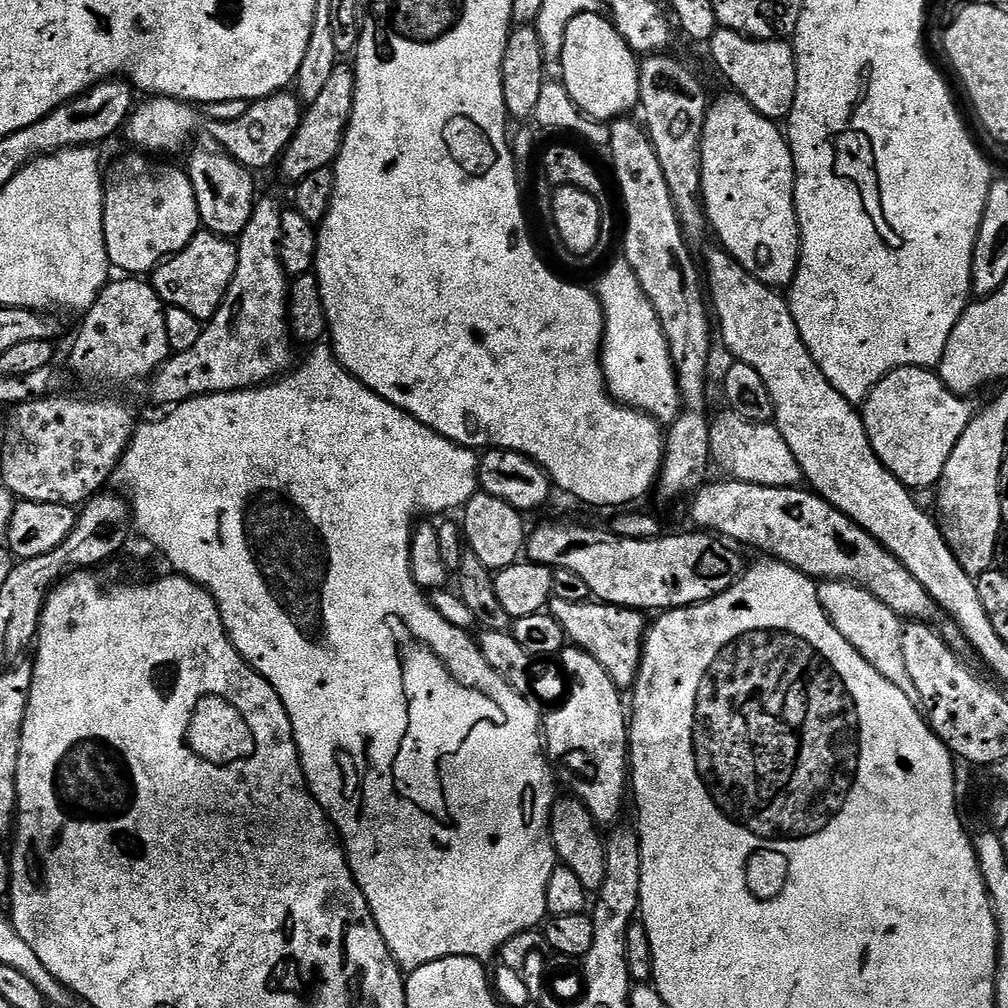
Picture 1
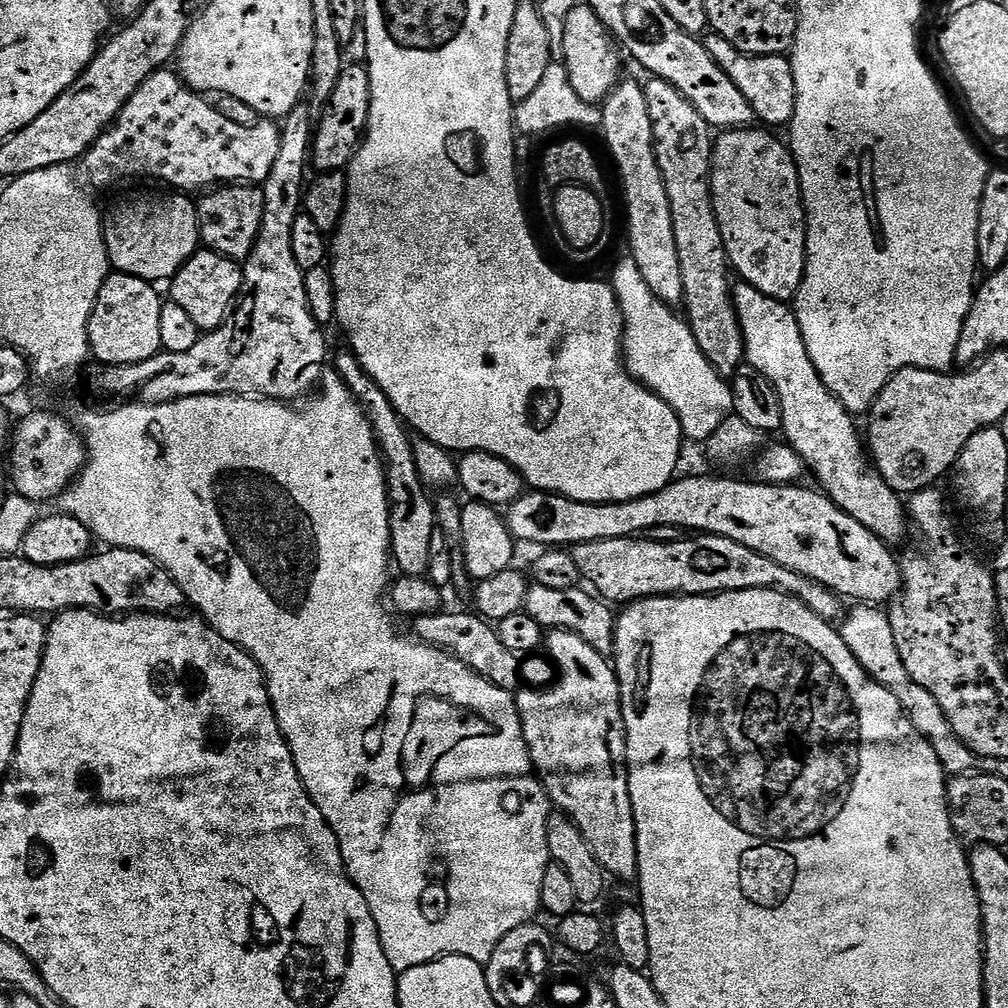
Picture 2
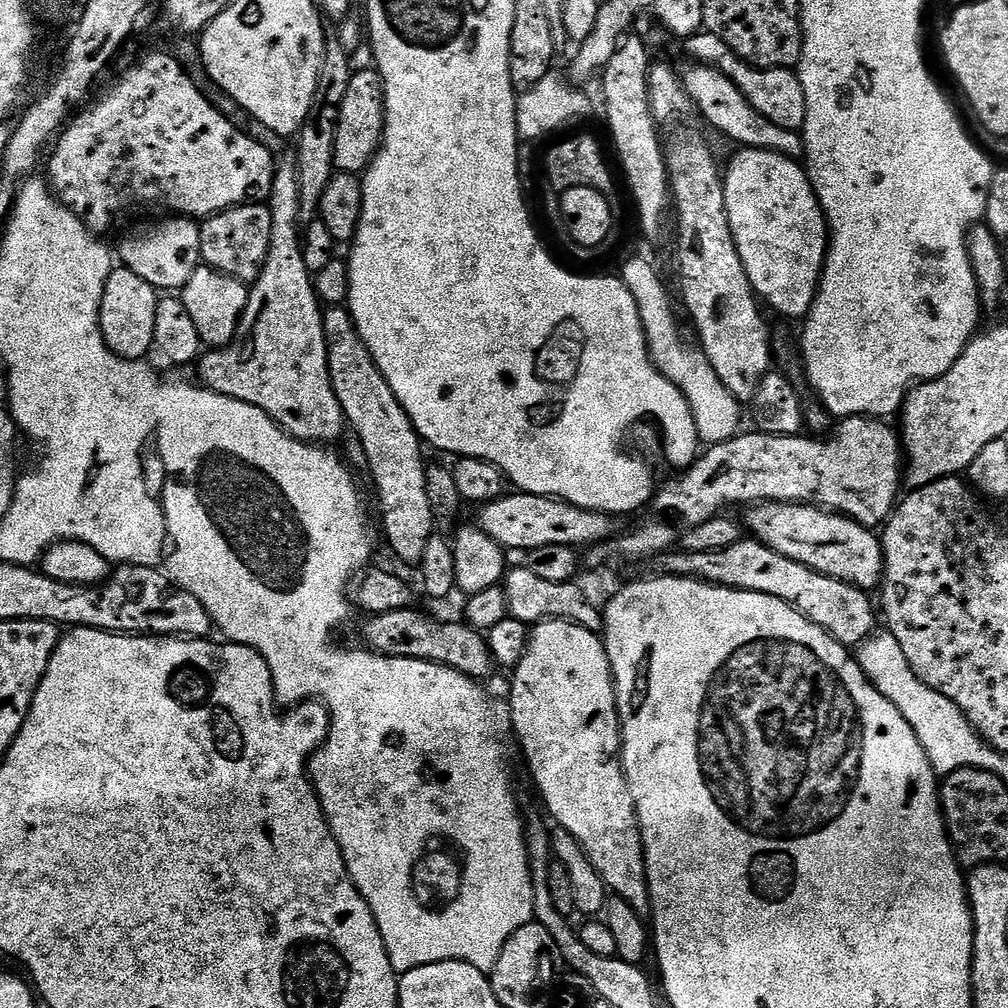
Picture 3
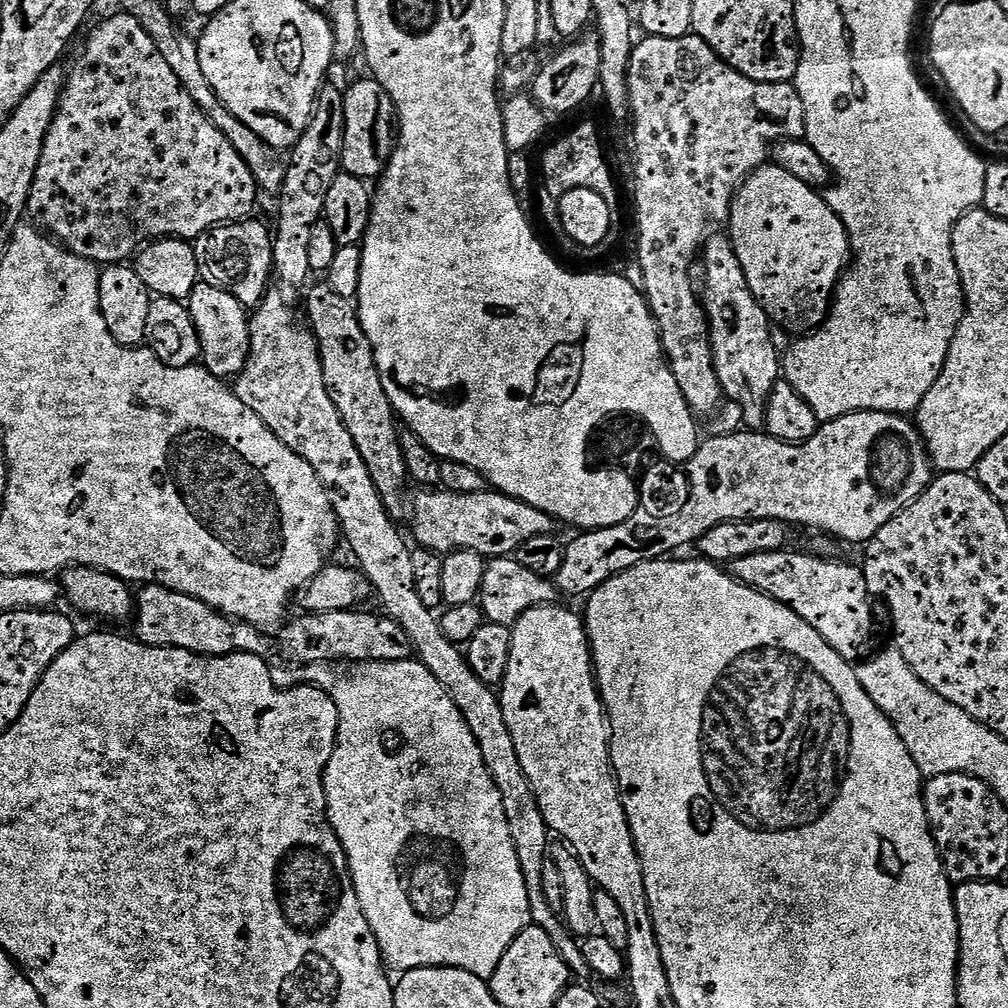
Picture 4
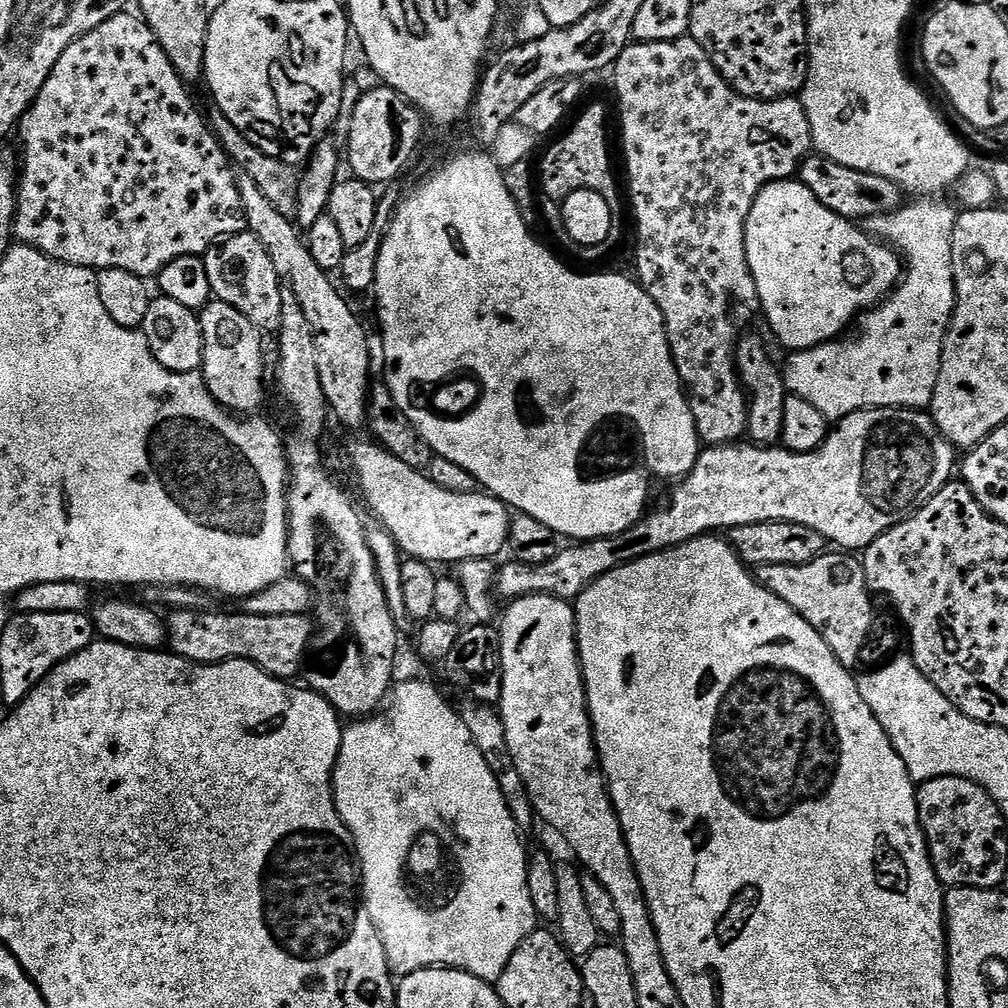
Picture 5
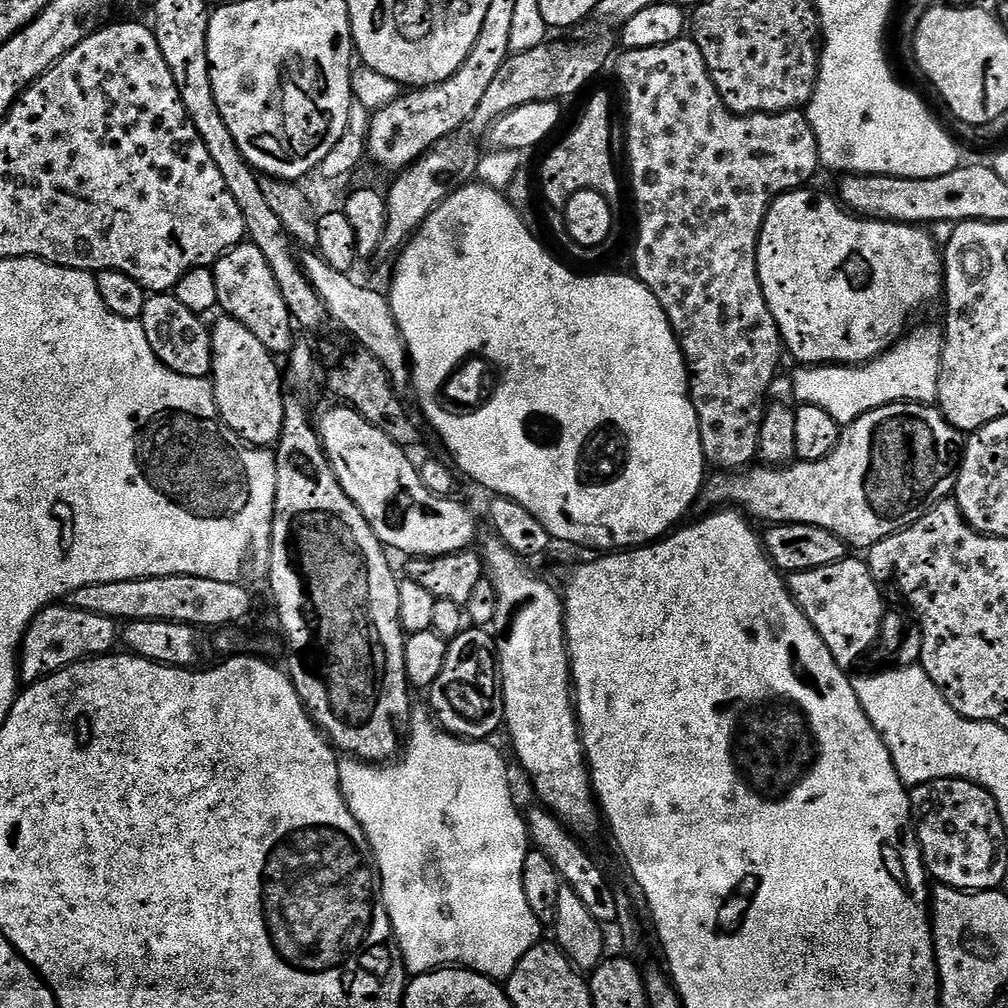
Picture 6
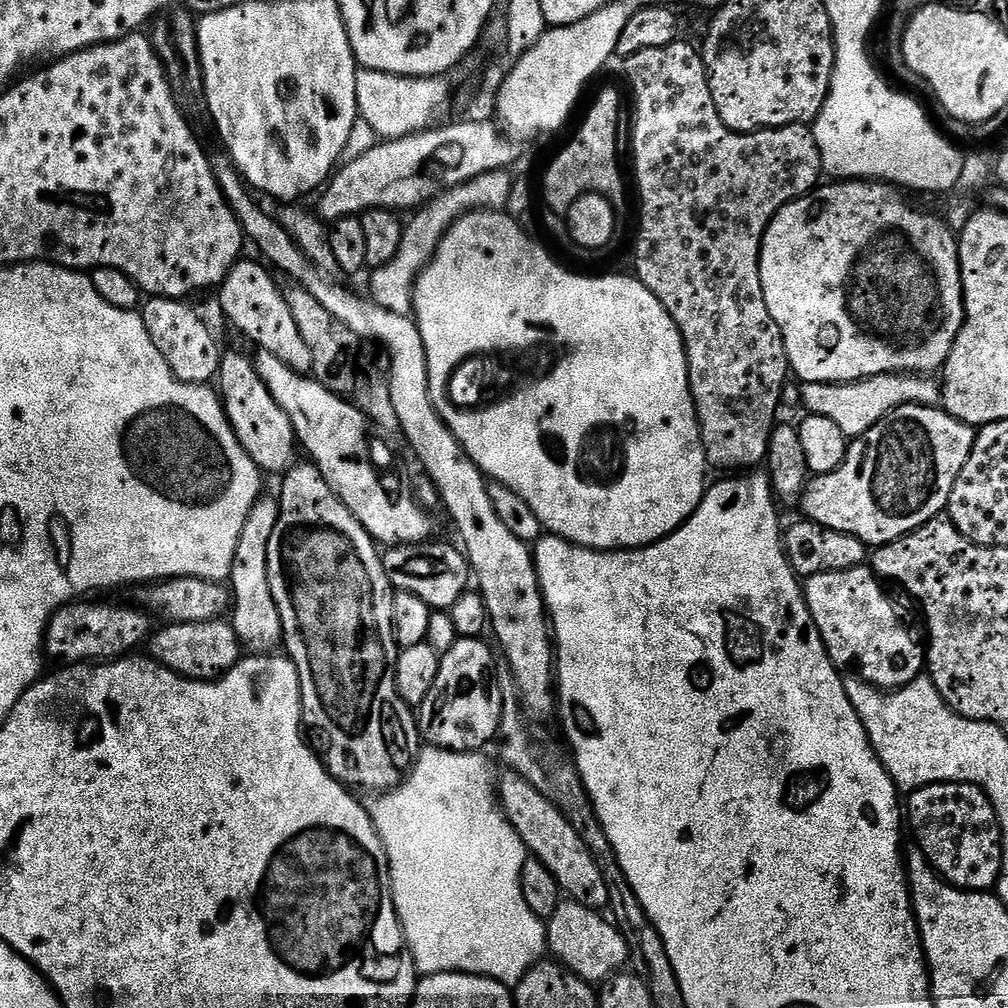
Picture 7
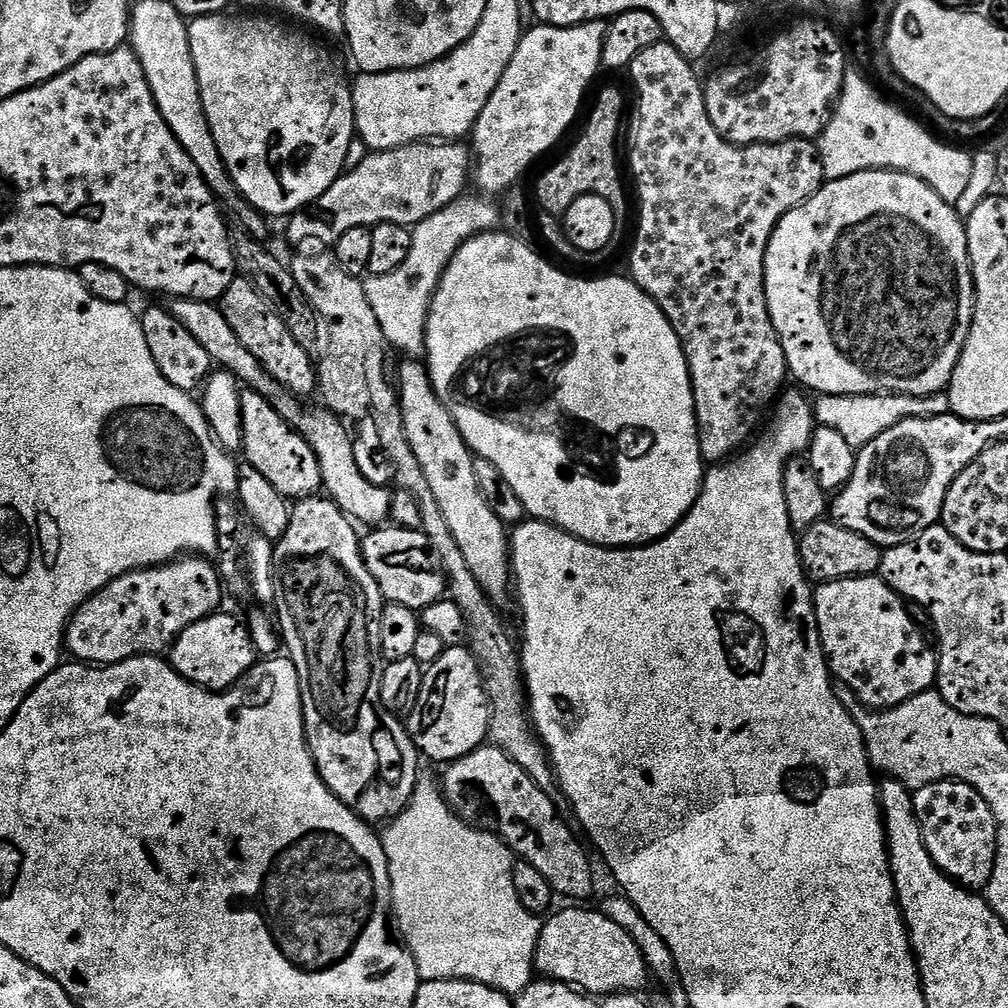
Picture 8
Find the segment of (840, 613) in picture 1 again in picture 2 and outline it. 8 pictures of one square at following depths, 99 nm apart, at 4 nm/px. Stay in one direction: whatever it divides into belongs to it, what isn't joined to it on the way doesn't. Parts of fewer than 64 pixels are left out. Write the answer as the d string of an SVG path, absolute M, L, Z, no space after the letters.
M856 606L847 613L843 621L844 628L839 629L841 638L846 642L850 654L867 670L873 680L886 686L894 698L903 706L905 714L917 730L927 738L930 746L934 746L934 754L938 754L938 762L943 766L949 777L965 774L988 774L993 771L993 761L976 756L959 740L942 712L942 706L934 702L934 694L922 690L910 674L906 674L906 666L902 666L902 654L898 654L898 642L894 642L894 630L888 621L888 612L876 606Z

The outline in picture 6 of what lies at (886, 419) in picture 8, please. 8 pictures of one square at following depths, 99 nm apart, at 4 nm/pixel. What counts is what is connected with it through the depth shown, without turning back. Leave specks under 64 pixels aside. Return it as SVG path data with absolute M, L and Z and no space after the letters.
M920 328L900 337L888 351L867 364L821 364L800 366L792 376L792 392L800 404L826 410L841 426L853 424L862 414L887 404L935 405L940 385L940 359L944 353L942 332L937 328Z

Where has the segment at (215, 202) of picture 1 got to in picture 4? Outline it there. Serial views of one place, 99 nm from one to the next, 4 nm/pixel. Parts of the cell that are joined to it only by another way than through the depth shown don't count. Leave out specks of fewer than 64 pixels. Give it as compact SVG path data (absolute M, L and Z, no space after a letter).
M245 218L237 220L230 224L220 224L213 228L211 232L200 236L194 241L196 257L198 258L198 270L200 271L200 280L210 286L224 288L238 302L242 302L245 308L255 310L260 307L264 301L264 296L268 292L270 285L274 280L274 269L272 266L272 245L274 243L273 233L257 218Z

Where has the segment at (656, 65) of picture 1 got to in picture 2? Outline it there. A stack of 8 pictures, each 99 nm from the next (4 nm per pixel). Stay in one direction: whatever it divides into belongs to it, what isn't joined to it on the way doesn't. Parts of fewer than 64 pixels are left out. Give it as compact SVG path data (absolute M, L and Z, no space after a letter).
M649 79L644 84L644 93L646 104L650 106L652 141L656 144L658 170L666 186L666 198L670 198L678 262L682 262L682 304L688 310L686 319L708 361L721 376L732 378L741 371L746 355L743 330L732 300L734 280L730 275L726 246L712 201L714 130L670 82Z

